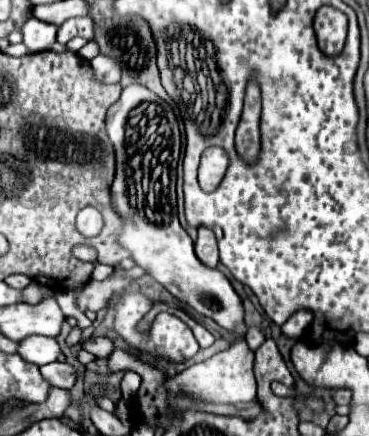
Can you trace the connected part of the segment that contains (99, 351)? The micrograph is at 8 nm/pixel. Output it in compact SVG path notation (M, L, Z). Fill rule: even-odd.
M88 338L82 342L82 348L88 350L90 354L94 354L96 358L108 358L108 354L114 350L112 342L108 338Z

